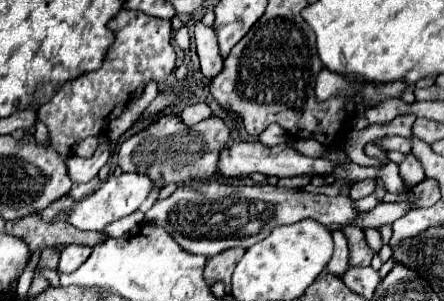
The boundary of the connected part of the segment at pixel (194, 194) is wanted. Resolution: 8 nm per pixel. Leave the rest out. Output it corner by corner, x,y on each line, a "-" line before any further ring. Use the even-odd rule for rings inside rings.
192,181
180,185
170,197
158,199
146,213
146,221
164,227
182,249
212,257
230,247
252,247
270,235
274,227
292,225
302,219
314,219
322,225
348,225
358,211
346,195
312,195
304,189
284,189
272,185
224,185
218,181
-
236,199
236,205
232,205

